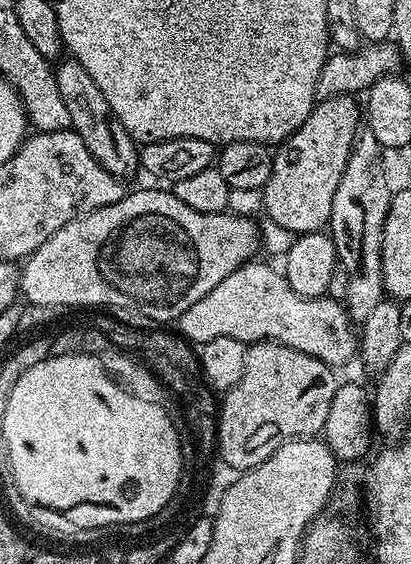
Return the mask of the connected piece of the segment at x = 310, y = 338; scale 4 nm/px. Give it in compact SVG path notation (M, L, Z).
M258 262L243 263L235 271L228 273L228 277L224 277L224 281L220 281L220 285L212 289L212 293L204 293L204 297L200 297L196 305L189 307L178 318L176 327L183 339L194 345L212 341L212 337L236 337L236 341L247 345L267 341L282 343L286 347L296 349L300 353L308 353L324 361L331 369L338 369L341 363L346 363L353 355L355 358L359 354L360 339L356 334L355 324L341 302L329 297L320 299L300 297L300 293L290 288L281 270L273 271L268 264Z

